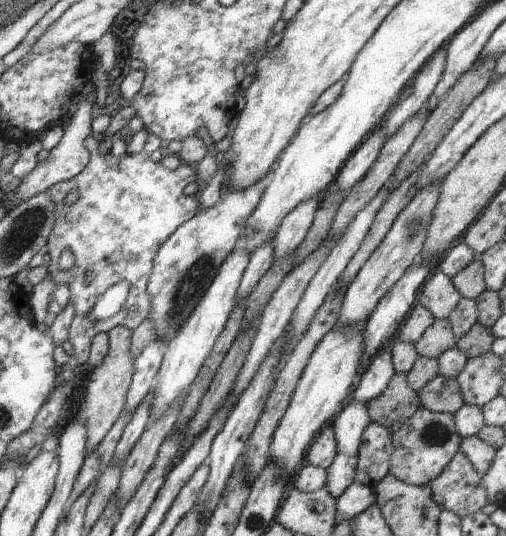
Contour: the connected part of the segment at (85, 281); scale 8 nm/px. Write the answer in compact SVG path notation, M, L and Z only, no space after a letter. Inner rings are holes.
M91 135L83 141L85 149L89 151L90 158L87 167L66 182L55 183L47 189L49 197L55 203L55 223L48 237L48 253L51 255L48 273L56 285L65 283L69 287L70 301L75 309L75 316L72 319L68 341L75 349L74 364L88 363L91 343L98 333L107 333L114 327L123 326L134 330L140 323L143 323L151 311L151 297L147 293L147 284L153 271L153 261L159 251L159 247L183 225L188 219L195 217L201 209L199 199L195 195L184 195L183 189L189 183L198 182L196 170L193 165L181 163L175 170L165 169L160 162L154 162L151 158L139 152L138 154L128 154L127 152L119 157L110 153L103 155L99 153L98 137ZM77 191L79 199L73 205L65 205L65 195ZM69 249L75 257L75 262L71 269L65 271L59 266L61 253ZM118 281L125 281L129 285L129 293L123 307L111 319L89 323L86 315L97 299Z

